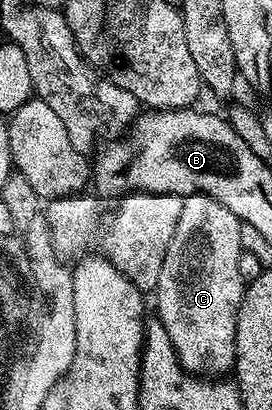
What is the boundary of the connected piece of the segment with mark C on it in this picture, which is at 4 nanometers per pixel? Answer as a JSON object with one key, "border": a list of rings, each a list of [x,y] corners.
{"border":[[[190,193],[184,198],[182,203],[182,215],[178,219],[178,227],[174,227],[174,239],[170,239],[170,248],[166,250],[166,260],[162,263],[162,272],[158,275],[158,283],[154,290],[156,296],[156,313],[155,316],[162,323],[162,327],[166,327],[166,335],[170,335],[170,343],[174,343],[174,351],[178,355],[178,359],[182,363],[182,367],[188,373],[195,373],[199,376],[211,378],[213,375],[224,375],[224,373],[233,368],[236,363],[236,320],[238,319],[238,311],[240,304],[244,298],[246,282],[242,279],[242,274],[238,271],[238,259],[241,255],[240,248],[240,220],[234,215],[234,211],[230,211],[230,207],[224,207],[222,203],[218,203],[218,199],[214,199],[205,193]]]}

